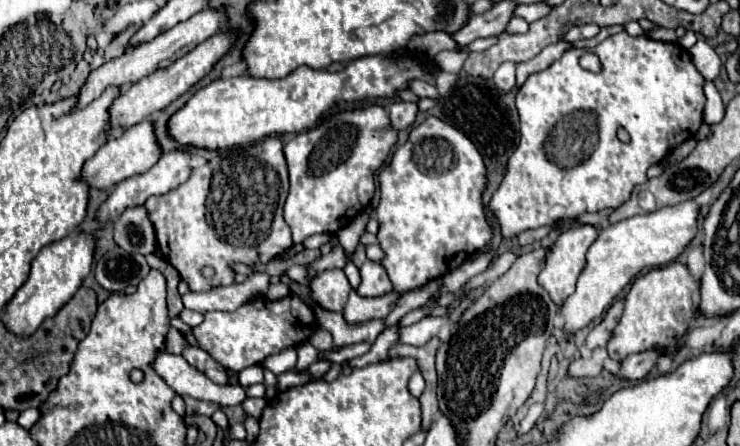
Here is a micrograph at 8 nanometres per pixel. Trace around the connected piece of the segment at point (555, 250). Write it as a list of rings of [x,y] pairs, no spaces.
[[[578,225],[578,227],[570,227],[566,231],[562,231],[558,241],[550,247],[550,253],[546,257],[546,267],[538,275],[538,283],[548,291],[548,295],[552,297],[552,301],[556,303],[558,309],[574,293],[578,275],[586,267],[586,251],[596,241],[596,237],[598,237],[598,231],[592,225]]]

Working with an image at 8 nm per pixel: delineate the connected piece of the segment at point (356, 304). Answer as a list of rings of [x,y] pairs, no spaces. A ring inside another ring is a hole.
[[[356,291],[350,293],[346,309],[344,309],[344,319],[348,323],[364,323],[370,319],[384,319],[396,305],[402,293],[390,291],[382,297],[360,297]]]

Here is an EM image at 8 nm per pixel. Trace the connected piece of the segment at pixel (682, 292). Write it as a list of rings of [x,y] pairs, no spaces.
[[[678,261],[636,277],[630,293],[624,299],[624,315],[610,335],[606,347],[608,355],[614,361],[622,361],[632,353],[642,353],[648,349],[670,353],[678,345],[682,335],[688,331],[690,321],[696,315],[698,297],[698,285],[690,269]]]

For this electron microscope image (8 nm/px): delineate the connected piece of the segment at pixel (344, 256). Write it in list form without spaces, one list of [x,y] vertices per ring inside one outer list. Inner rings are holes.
[[[338,243],[338,245],[332,247],[332,251],[326,257],[320,257],[314,263],[310,263],[308,273],[310,273],[310,277],[314,277],[316,273],[320,273],[320,271],[324,271],[328,267],[340,267],[342,269],[342,267],[346,267],[346,263],[350,259],[352,259],[352,255],[348,251],[344,251],[344,247]]]

